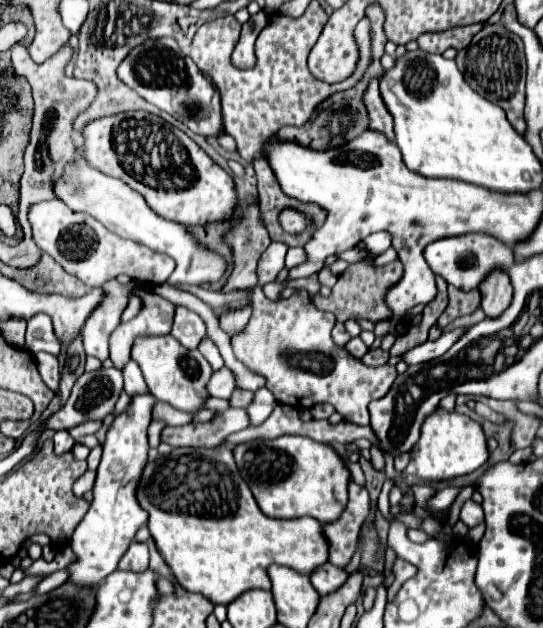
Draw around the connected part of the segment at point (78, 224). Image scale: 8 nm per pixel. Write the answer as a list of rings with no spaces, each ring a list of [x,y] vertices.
[[[60,199],[32,205],[30,223],[40,249],[54,257],[68,273],[76,275],[88,287],[102,287],[106,281],[122,273],[138,281],[140,285],[160,285],[166,283],[166,279],[174,271],[172,257],[110,233],[100,221],[88,217],[86,213],[72,211]]]

